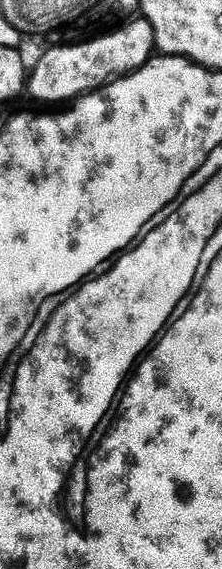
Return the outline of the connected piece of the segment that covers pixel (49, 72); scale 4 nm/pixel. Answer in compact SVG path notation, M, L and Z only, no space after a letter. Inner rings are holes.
M131 19L120 25L123 25L120 29L115 29L104 37L95 37L80 45L59 45L56 49L49 50L36 63L35 70L30 70L29 97L31 93L33 100L47 104L44 106L59 107L64 103L74 102L84 93L102 89L116 77L125 77L146 65L156 52L155 36L150 23L145 19Z

